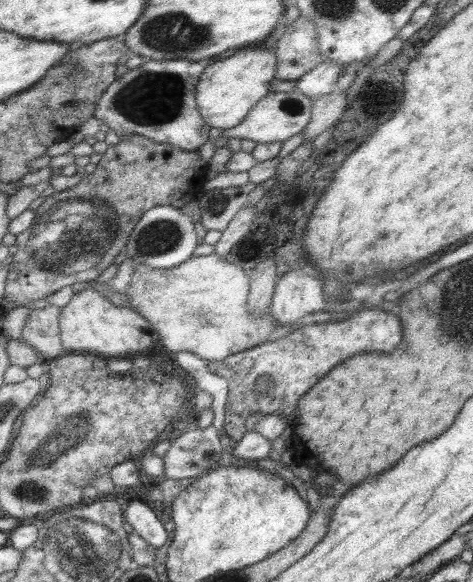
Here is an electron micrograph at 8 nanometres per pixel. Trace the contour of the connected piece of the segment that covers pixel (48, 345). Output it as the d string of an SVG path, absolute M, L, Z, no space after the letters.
M48 304L45 307L30 310L22 326L21 340L32 347L44 361L54 360L68 354L61 345L57 317L61 308Z

